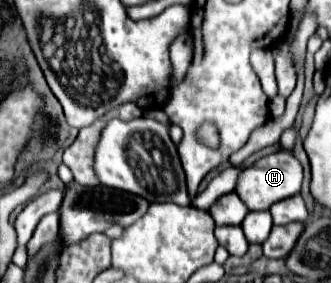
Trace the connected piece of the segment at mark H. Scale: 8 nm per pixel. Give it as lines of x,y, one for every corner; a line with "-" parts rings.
276,151
272,155
258,159
252,167
244,169
238,175
238,183
236,183
234,191
250,211
266,211
266,209
270,209
272,203
300,193
300,185
302,185
302,165
300,165
300,161
288,151

